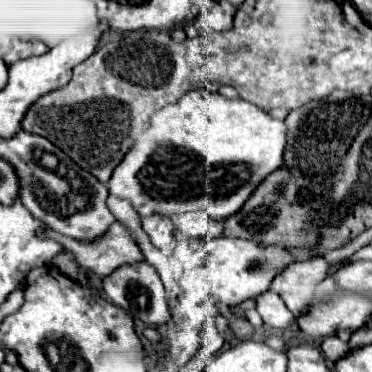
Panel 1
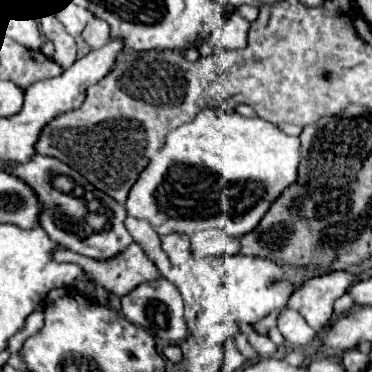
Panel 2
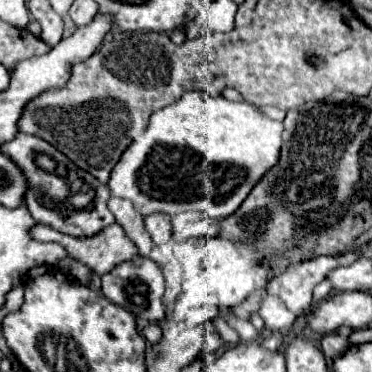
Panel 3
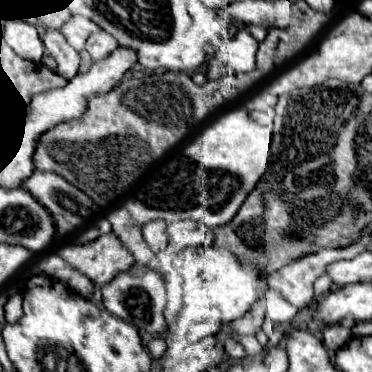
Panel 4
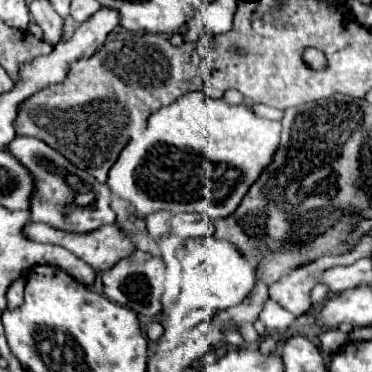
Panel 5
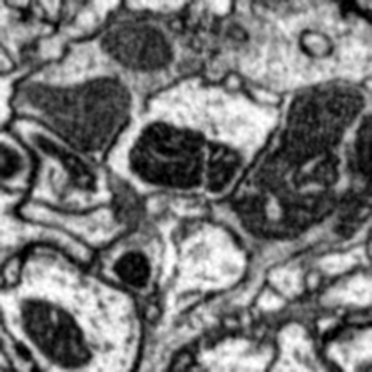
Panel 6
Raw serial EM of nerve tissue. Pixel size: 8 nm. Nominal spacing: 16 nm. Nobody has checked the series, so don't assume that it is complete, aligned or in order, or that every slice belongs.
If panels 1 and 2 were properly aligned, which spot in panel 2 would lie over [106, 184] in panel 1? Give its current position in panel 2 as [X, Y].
[123, 204]

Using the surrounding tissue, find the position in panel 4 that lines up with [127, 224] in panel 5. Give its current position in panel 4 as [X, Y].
[124, 233]

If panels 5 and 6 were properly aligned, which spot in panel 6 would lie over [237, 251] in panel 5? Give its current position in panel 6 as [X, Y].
[234, 235]

